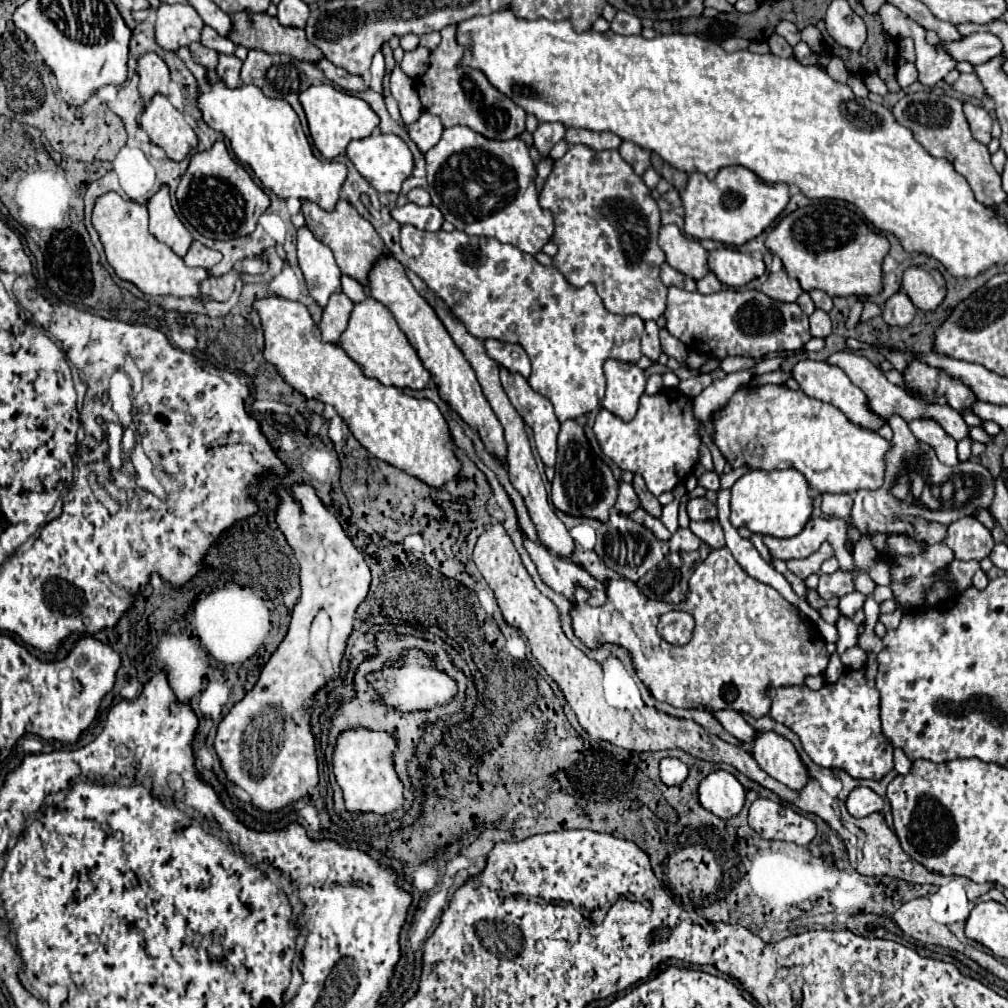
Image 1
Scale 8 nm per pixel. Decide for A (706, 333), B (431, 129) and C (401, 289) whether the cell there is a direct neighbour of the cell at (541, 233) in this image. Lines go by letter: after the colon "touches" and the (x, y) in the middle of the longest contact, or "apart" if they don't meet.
A: apart
B: touches (436, 143)
C: apart

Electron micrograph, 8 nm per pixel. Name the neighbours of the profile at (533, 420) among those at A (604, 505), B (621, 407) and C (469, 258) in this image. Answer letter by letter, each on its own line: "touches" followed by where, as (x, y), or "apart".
A: touches (557, 445)
B: apart
C: touches (545, 397)

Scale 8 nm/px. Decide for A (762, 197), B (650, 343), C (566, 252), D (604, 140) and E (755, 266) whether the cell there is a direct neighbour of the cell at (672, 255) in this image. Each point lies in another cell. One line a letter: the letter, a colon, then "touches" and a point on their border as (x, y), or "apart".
A: touches (690, 235)
B: apart
C: touches (660, 246)
D: apart
E: touches (707, 262)

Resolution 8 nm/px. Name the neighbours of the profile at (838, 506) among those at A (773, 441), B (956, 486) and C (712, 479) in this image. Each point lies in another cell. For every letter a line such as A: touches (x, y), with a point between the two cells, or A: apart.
A: touches (837, 493)
B: touches (852, 505)
C: apart

